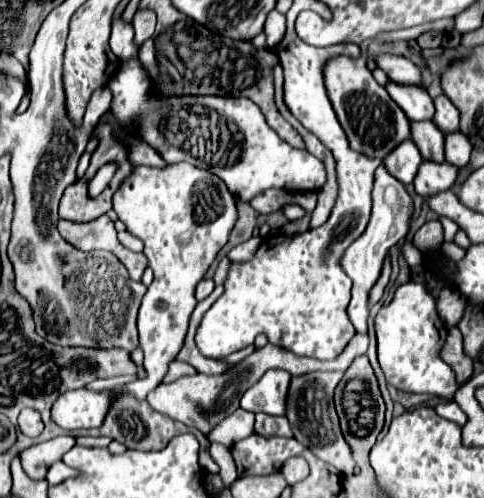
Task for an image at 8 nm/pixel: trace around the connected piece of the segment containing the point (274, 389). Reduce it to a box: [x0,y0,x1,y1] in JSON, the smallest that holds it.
[240,368,290,416]

